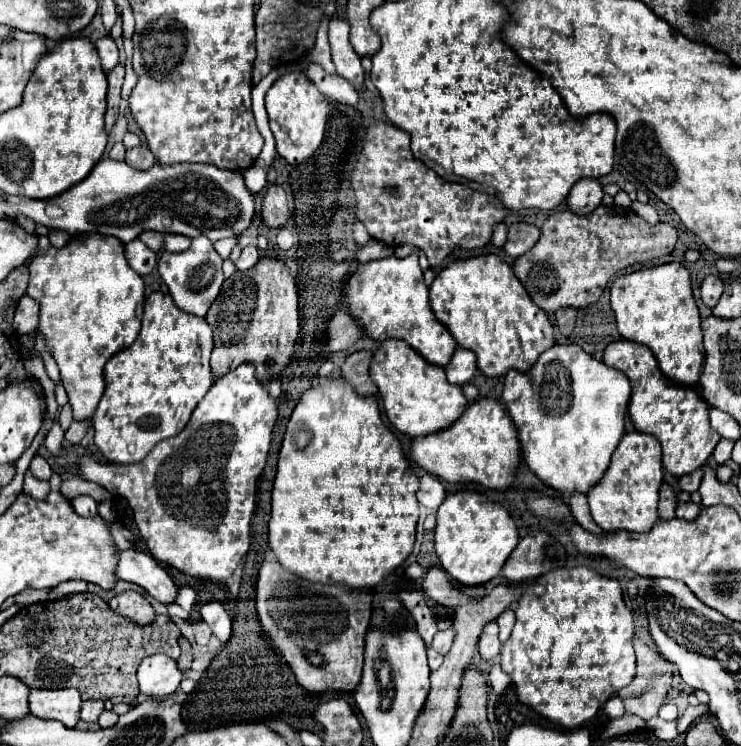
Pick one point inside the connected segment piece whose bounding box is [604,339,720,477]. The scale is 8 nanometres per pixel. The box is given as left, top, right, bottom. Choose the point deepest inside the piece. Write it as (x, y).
(677, 416)

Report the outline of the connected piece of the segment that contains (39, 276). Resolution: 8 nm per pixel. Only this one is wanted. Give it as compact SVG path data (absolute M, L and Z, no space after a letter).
M80 233L74 235L62 249L50 245L48 251L36 253L28 265L30 285L28 295L40 303L38 331L46 341L50 355L56 359L64 389L70 399L74 421L92 421L96 405L104 393L104 365L106 361L130 347L140 333L140 319L144 311L144 281L128 265L124 243L110 235Z

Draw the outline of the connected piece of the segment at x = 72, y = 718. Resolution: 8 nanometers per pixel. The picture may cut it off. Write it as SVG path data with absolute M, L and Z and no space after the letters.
M32 689L30 713L44 719L56 719L72 729L80 721L80 691L78 689Z

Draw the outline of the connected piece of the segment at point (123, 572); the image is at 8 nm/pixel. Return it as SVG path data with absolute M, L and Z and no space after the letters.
M120 551L120 563L116 571L118 579L140 585L156 601L170 605L176 603L178 585L166 573L166 569L148 553Z

